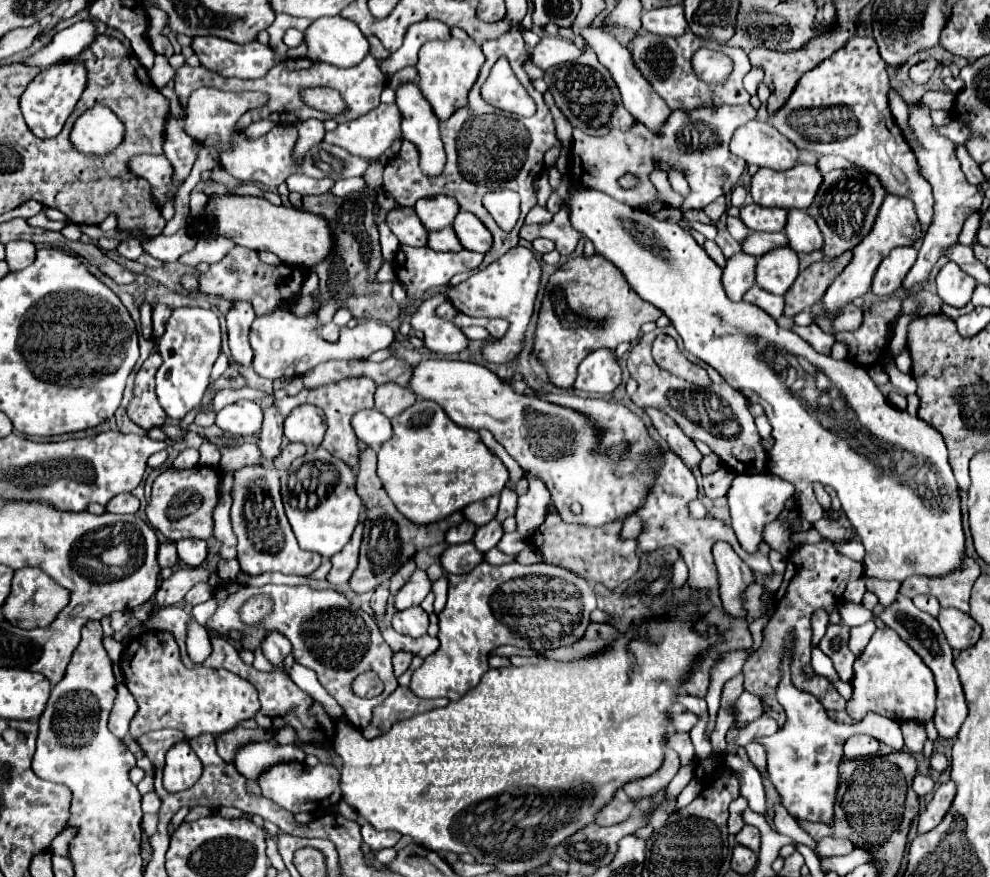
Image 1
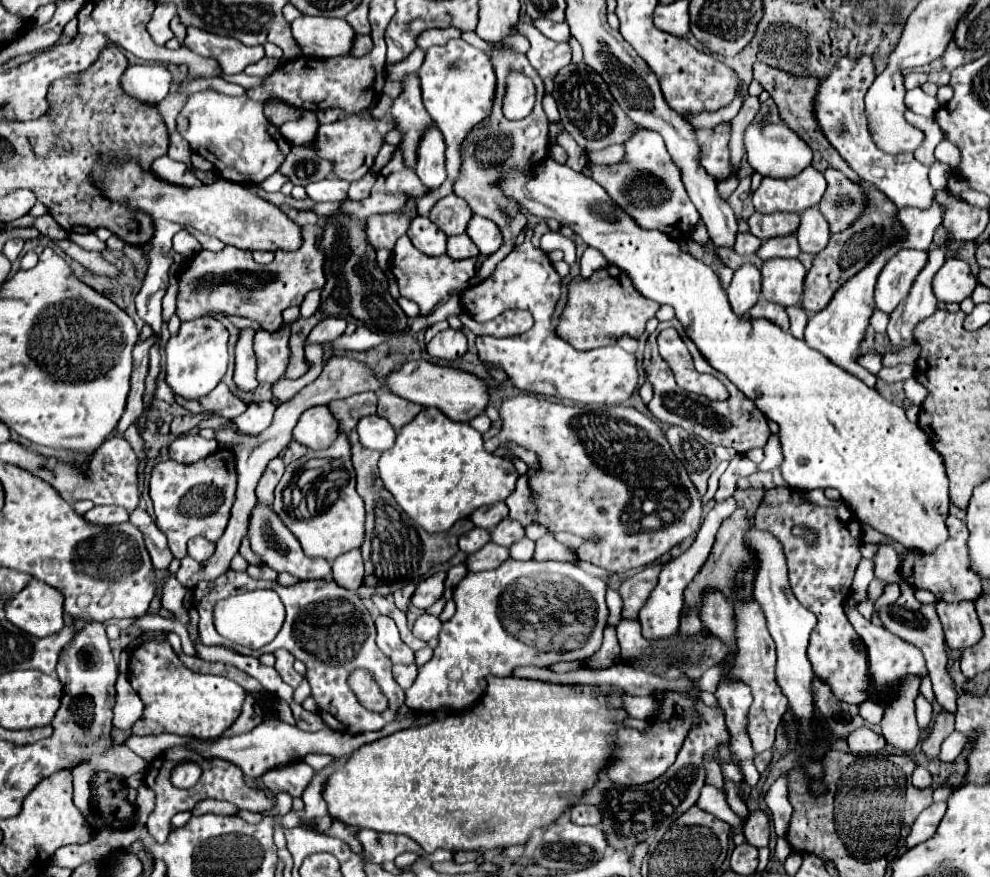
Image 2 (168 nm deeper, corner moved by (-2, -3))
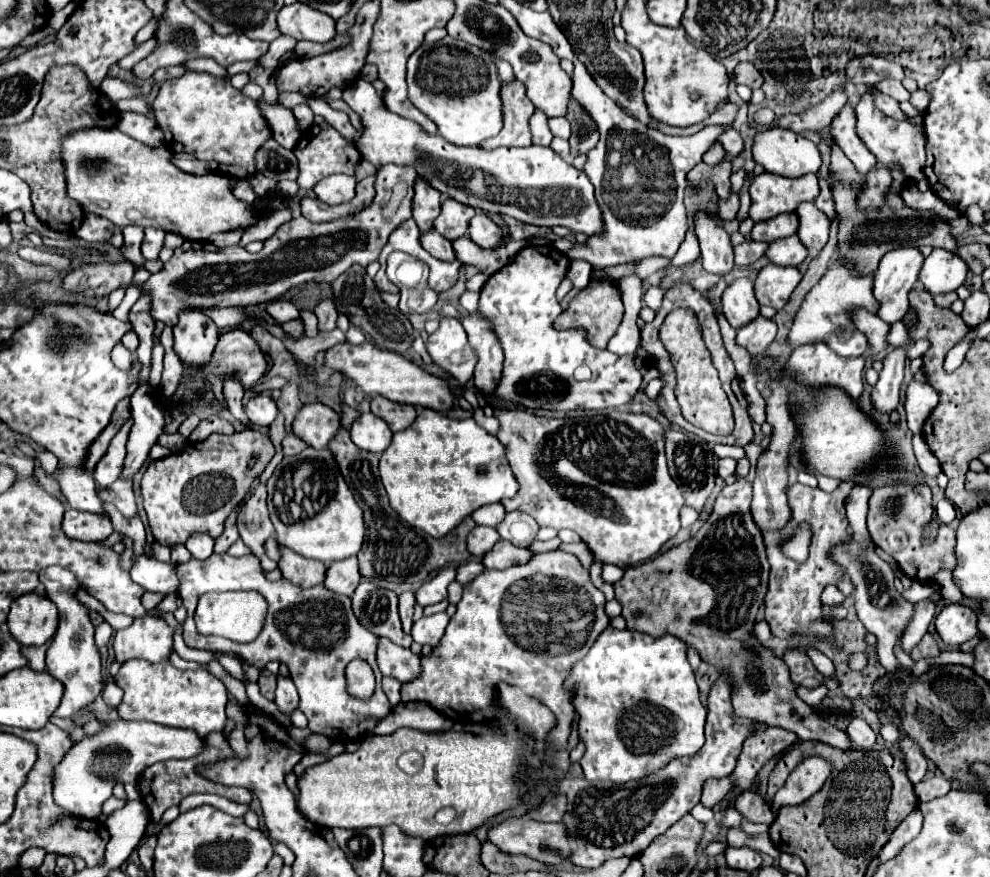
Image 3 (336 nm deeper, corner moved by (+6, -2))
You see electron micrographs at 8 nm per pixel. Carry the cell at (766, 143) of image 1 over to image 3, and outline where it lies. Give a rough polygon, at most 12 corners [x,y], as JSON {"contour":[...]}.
{"contour":[[773,126],[755,136],[767,172],[817,174],[821,154],[801,134]]}

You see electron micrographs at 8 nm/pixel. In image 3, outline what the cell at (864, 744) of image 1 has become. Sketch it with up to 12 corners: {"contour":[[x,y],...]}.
{"contour":[[853,718],[847,736],[857,750],[875,744],[875,732],[863,718]]}

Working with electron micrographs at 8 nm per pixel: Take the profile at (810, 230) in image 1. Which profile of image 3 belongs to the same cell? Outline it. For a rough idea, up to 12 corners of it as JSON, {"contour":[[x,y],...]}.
{"contour":[[813,204],[797,208],[799,238],[817,254],[829,240],[831,220]]}

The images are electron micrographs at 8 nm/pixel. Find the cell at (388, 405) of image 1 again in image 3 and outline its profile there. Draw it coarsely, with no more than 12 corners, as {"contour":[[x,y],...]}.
{"contour":[[383,396],[371,400],[371,412],[393,432],[409,428],[415,406],[397,404]]}

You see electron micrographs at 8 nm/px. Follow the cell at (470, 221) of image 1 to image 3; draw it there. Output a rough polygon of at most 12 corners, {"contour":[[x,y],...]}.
{"contour":[[483,212],[469,224],[471,240],[481,248],[501,242],[503,230]]}

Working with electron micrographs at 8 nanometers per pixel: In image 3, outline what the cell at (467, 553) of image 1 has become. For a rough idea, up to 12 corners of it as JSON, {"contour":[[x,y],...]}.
{"contour":[[499,540],[483,556],[487,568],[505,570],[525,564],[531,552]]}

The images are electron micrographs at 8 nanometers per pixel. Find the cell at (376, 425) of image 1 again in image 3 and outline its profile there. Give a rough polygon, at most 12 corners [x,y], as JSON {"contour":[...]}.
{"contour":[[371,412],[351,426],[353,444],[381,454],[393,432]]}

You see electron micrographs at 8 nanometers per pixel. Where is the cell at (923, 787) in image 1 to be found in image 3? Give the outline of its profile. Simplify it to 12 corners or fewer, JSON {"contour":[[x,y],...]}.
{"contour":[[909,736],[901,738],[907,776],[913,784],[927,772],[927,758]]}

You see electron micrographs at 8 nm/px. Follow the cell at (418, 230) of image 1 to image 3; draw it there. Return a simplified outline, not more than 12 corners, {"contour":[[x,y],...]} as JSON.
{"contour":[[429,230],[421,244],[439,260],[453,262],[451,242]]}

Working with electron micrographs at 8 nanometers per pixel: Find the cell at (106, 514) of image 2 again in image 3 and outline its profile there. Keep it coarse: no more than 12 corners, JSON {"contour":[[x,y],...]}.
{"contour":[[67,510],[61,528],[81,542],[103,542],[109,518]]}

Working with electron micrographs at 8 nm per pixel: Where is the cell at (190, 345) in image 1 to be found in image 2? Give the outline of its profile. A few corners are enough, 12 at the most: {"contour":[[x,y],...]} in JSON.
{"contour":[[181,323],[165,345],[165,381],[193,401],[227,371],[229,331]]}

